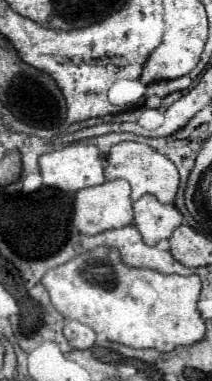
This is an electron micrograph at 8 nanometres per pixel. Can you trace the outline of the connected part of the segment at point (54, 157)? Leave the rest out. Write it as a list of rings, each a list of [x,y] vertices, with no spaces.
[[[71,143],[63,149],[41,155],[43,183],[75,193],[83,187],[105,183],[105,161],[101,151],[89,143]]]

